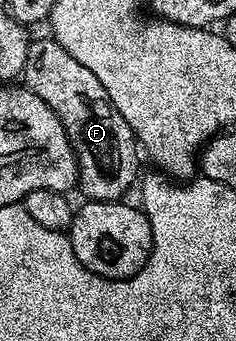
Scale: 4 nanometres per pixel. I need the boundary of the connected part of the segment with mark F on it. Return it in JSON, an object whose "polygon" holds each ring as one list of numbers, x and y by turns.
{"polygon":[[44,35,40,41,32,40,27,47,25,55,25,65,21,74,22,84,37,99,41,99,55,112,61,127,65,127,67,142,73,147,75,158,79,164,79,180,77,182,78,192,83,192,84,198,93,201,117,201,126,198,126,193,130,191,131,184,140,176,139,157,141,149,135,139,135,132,125,123,121,111,113,107,105,87,101,87,101,79,89,71,89,67,77,63,61,43,57,43,54,37]]}

